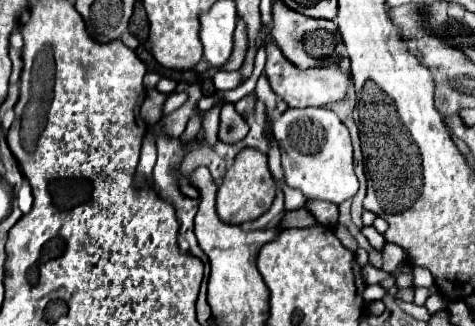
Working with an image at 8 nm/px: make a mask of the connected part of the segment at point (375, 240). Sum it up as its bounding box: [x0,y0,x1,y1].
[361,226,385,252]

